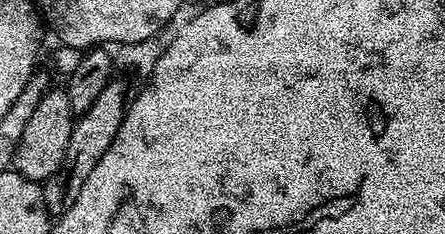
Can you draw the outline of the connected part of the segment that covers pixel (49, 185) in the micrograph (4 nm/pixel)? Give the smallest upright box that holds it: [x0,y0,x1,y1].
[41,80,128,218]

